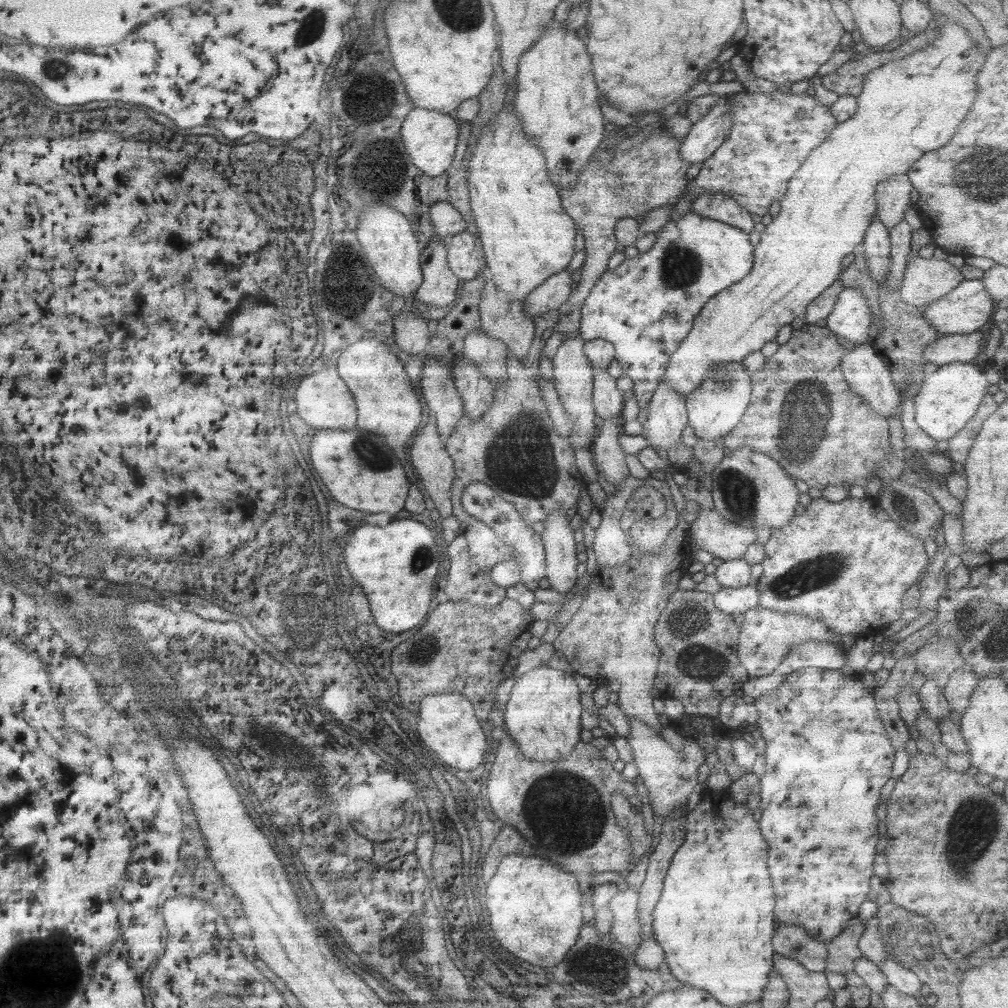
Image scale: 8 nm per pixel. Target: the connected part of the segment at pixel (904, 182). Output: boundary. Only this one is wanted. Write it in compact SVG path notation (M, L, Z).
M906 174L881 180L875 185L875 217L891 230L902 218L909 204L912 186Z

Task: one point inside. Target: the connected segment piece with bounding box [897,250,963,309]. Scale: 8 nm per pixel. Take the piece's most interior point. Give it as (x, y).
(924, 280)

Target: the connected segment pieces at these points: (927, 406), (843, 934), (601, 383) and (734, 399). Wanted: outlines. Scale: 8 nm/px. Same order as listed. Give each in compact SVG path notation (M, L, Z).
M955 362L945 364L927 376L921 376L923 384L917 386L919 392L912 397L915 424L936 443L949 440L957 430L961 430L965 422L975 414L977 404L981 402L985 392L988 392L985 374L979 368L981 366L972 362Z
M851 918L835 938L825 942L827 958L824 969L842 976L853 970L853 961L861 957L857 941L863 933L863 927L864 923L859 919Z
M592 372L592 405L597 421L620 417L624 404L622 392L617 390L615 379L607 372Z
M731 364L731 380L727 388L720 378L703 380L699 386L684 397L684 408L688 427L698 439L716 440L729 433L742 418L751 398L751 378L742 364Z

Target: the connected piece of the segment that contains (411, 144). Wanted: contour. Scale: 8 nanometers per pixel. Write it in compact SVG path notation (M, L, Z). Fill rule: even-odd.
M413 107L407 112L405 120L401 122L399 138L406 150L407 157L417 170L427 174L427 176L434 177L449 168L457 143L458 123L448 114L441 114L434 110Z

